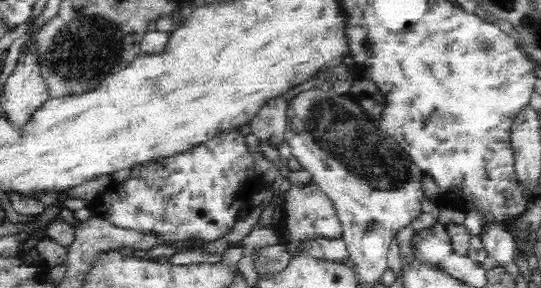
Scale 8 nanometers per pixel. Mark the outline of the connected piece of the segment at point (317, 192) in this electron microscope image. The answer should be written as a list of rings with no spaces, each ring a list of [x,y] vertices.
[[[311,181],[309,184],[292,185],[290,189],[283,193],[282,197],[282,210],[284,211],[285,230],[281,234],[281,243],[286,243],[287,247],[290,247],[291,258],[295,258],[300,253],[295,253],[298,249],[297,240],[301,240],[307,236],[323,236],[323,238],[334,239],[342,238],[342,226],[333,200],[325,195],[319,186]]]

